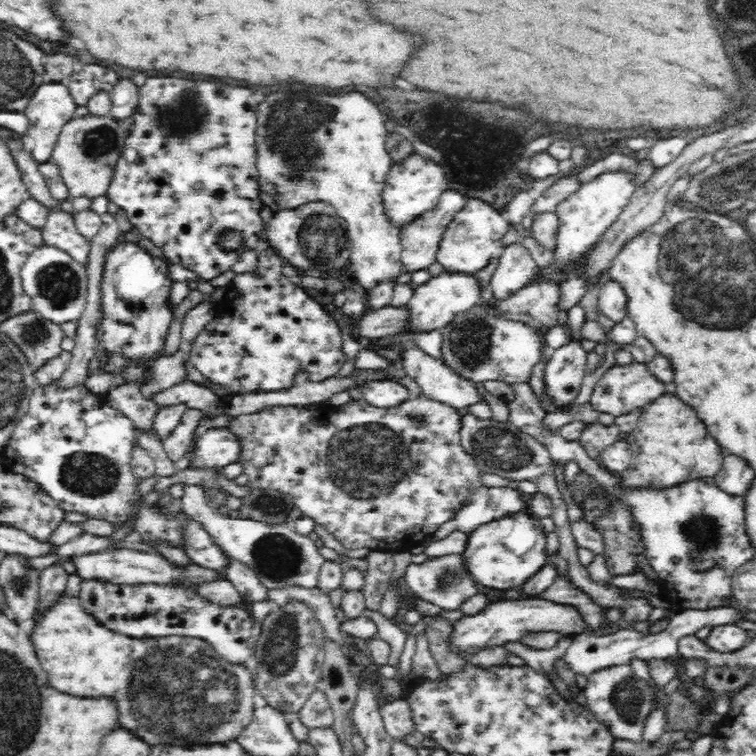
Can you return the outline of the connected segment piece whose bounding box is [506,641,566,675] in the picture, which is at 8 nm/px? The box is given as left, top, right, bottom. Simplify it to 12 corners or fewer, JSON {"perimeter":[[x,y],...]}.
{"perimeter":[[519,641],[506,643],[512,655],[542,674],[556,674],[554,664],[566,642],[547,650],[532,650]]}

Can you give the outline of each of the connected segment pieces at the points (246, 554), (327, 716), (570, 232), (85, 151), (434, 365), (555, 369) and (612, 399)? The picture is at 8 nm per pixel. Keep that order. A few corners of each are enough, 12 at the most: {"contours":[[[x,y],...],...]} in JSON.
{"contours":[[[184,484],[181,510],[267,590],[315,588],[325,559],[288,523],[216,513]],[[316,689],[297,713],[307,729],[330,728],[334,715]],[[609,171],[556,206],[559,264],[574,262],[616,222],[639,187]],[[111,114],[64,124],[51,162],[70,198],[105,194],[127,138]],[[406,346],[400,367],[428,398],[465,412],[483,400],[440,358]],[[582,336],[549,351],[551,402],[564,406],[586,372]],[[645,363],[614,364],[592,391],[598,412],[622,416],[664,384]]]}

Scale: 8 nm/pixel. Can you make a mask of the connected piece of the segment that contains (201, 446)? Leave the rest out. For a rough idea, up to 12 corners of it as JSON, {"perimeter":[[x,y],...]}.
{"perimeter":[[228,427],[203,428],[191,468],[237,462],[241,438]]}

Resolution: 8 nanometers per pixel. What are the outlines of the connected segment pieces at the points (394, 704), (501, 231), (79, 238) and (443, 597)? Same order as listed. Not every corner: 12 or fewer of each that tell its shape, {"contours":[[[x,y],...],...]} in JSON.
{"contours":[[[406,699],[383,702],[380,713],[387,733],[406,738],[416,730]],[[467,197],[437,252],[445,271],[474,274],[502,254],[506,215]],[[50,210],[40,230],[44,244],[87,262],[91,240],[78,233],[71,213]],[[458,553],[406,568],[402,582],[441,610],[479,593]]]}

